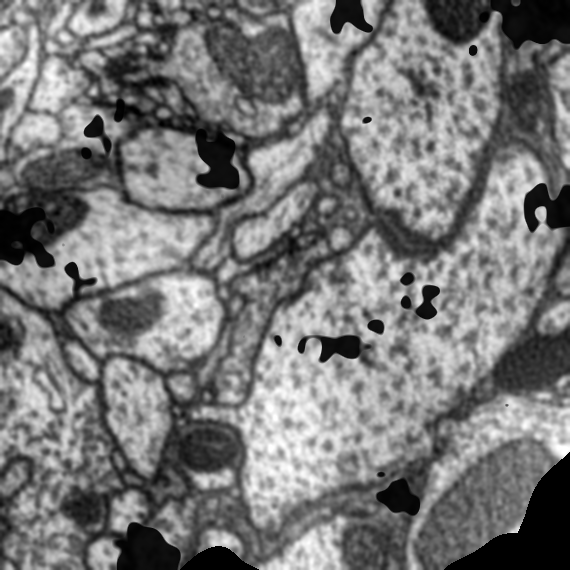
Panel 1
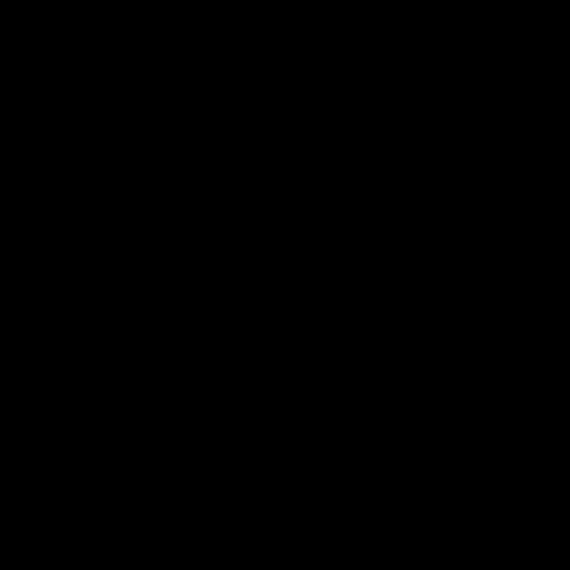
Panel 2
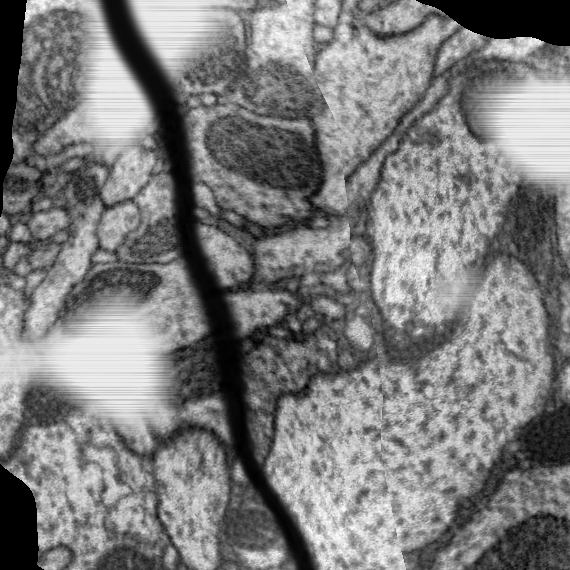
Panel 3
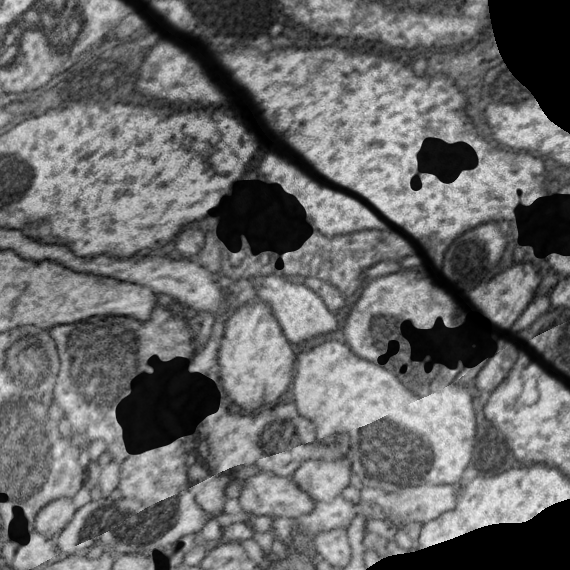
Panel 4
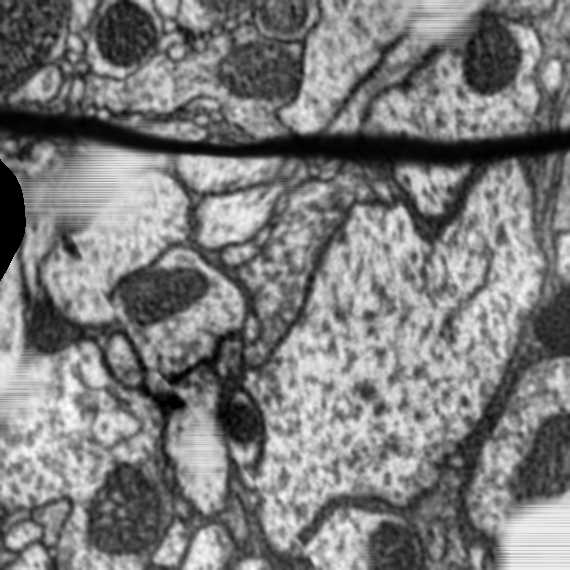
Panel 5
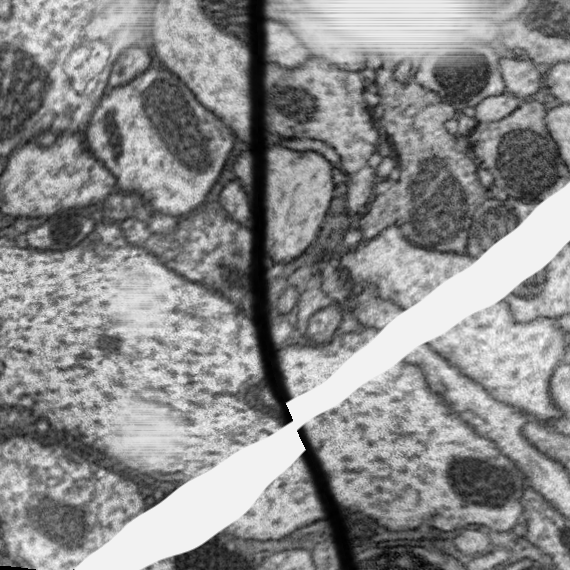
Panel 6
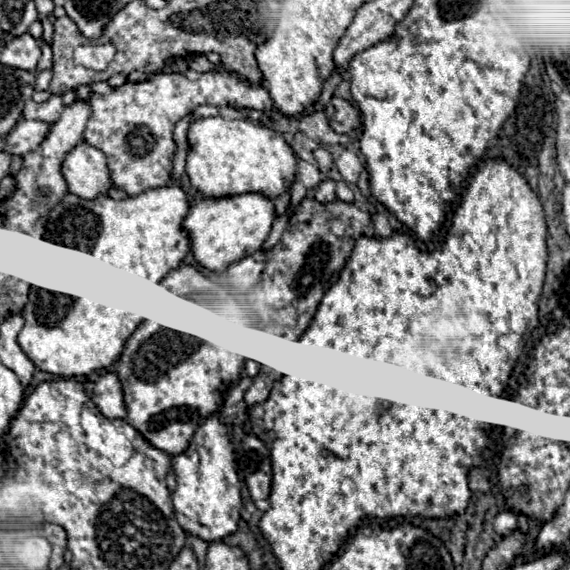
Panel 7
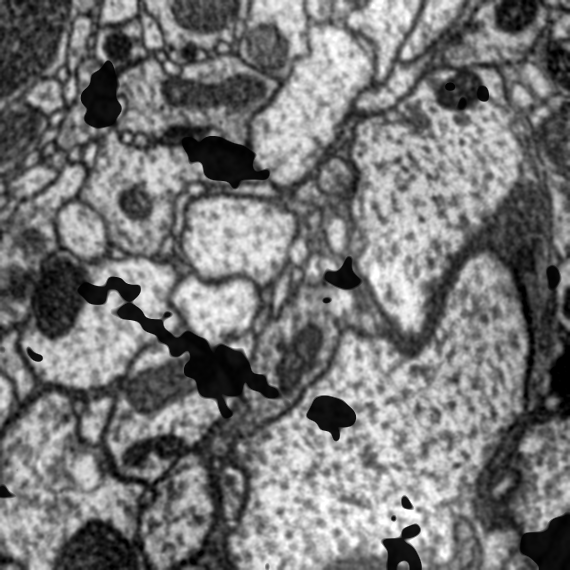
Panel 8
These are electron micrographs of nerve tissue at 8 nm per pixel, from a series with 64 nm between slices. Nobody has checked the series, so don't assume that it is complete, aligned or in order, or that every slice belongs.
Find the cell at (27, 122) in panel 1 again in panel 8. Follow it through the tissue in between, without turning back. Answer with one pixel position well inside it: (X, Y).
(81, 231)

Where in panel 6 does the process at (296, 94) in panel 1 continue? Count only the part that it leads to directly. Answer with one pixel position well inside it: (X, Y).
(432, 201)

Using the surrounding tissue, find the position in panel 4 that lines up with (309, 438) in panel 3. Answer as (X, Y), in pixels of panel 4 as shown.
(341, 201)

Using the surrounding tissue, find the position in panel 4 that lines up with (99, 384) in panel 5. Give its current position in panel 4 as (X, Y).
(521, 383)

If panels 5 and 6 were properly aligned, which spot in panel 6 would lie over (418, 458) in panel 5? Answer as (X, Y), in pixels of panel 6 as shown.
(42, 385)

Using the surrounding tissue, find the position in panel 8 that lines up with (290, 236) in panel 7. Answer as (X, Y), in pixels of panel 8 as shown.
(281, 318)

